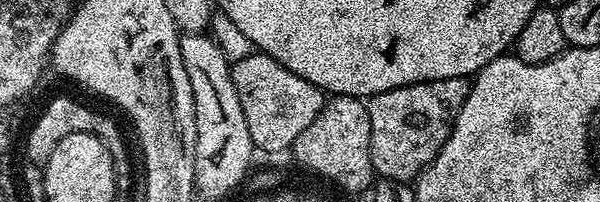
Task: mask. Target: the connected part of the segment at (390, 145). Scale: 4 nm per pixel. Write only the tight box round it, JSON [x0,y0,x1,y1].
[365,76,470,181]

